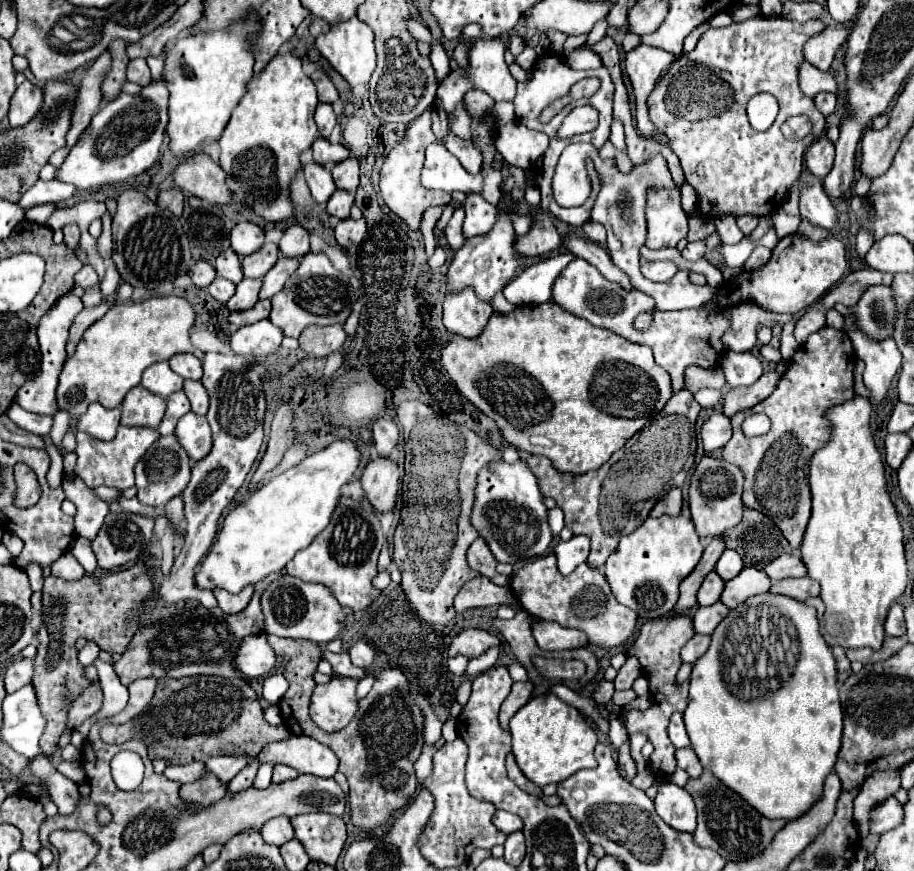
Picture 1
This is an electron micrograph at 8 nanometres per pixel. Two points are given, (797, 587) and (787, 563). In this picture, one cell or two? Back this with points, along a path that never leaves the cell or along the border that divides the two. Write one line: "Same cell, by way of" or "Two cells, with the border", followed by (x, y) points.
Two cells, with the border (771, 583), (786, 578), (803, 578), (807, 575)

